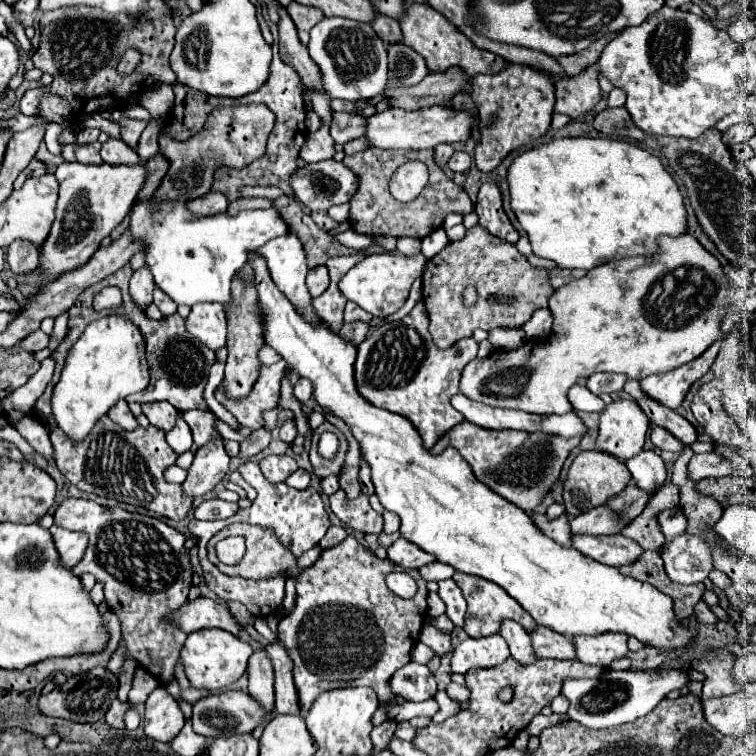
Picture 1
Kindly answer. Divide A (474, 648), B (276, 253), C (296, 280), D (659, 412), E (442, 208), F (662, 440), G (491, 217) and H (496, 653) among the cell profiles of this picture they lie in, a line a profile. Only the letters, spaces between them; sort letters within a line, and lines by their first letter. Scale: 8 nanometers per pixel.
A H
B C
D
E
F
G

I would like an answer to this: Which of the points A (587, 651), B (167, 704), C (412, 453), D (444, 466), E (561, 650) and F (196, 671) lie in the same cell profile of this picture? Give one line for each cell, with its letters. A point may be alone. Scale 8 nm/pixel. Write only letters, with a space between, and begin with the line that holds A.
A
B
C D
E
F

